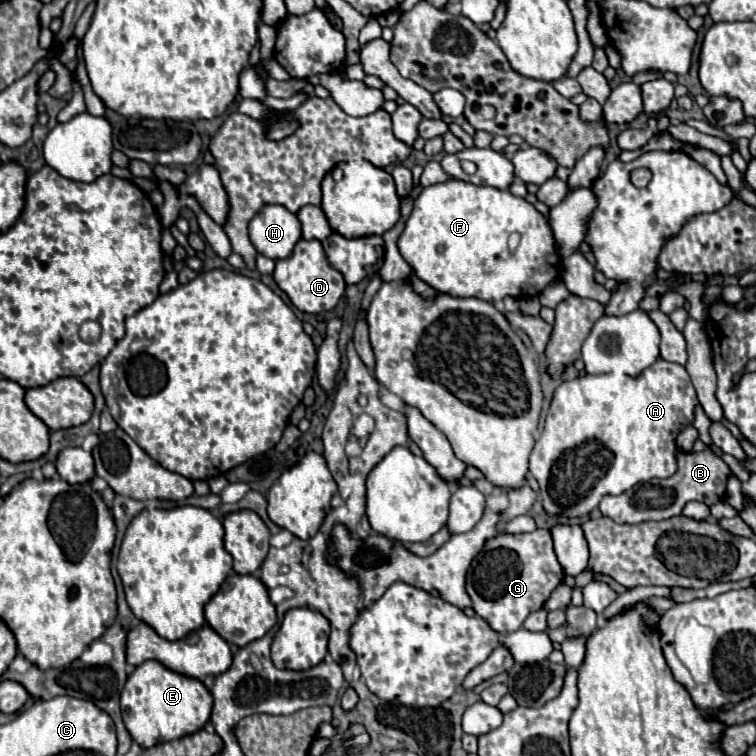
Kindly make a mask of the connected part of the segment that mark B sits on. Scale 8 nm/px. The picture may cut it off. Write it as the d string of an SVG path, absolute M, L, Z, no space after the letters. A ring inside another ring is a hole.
M705 449L701 453L693 451L679 451L677 455L677 471L675 475L667 479L651 479L647 483L637 483L635 487L627 489L625 493L617 497L603 497L599 509L605 517L613 519L615 523L643 523L643 521L661 521L675 515L681 515L683 507L689 501L701 501L705 505L713 505L725 499L727 491L727 475L729 475L727 463L717 457L711 449Z

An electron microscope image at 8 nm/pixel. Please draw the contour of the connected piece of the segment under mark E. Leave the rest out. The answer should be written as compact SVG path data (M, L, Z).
M145 661L143 665L135 667L121 693L123 723L131 739L143 749L153 747L161 741L193 735L195 731L203 729L211 715L211 709L213 697L199 679L179 675L159 661Z

